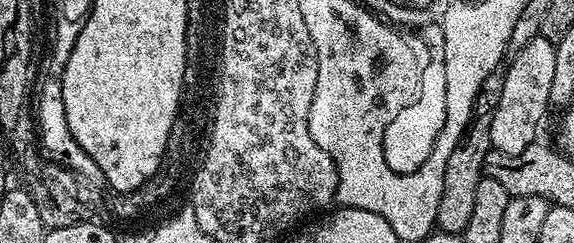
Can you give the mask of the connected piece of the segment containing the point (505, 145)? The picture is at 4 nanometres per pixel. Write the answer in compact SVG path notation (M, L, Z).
M541 35L532 38L532 42L524 46L524 50L509 57L504 68L502 88L496 93L498 109L489 113L490 146L493 151L520 154L520 150L539 139L538 127L546 116L546 108L551 107L552 74L556 70L554 46L551 40Z

